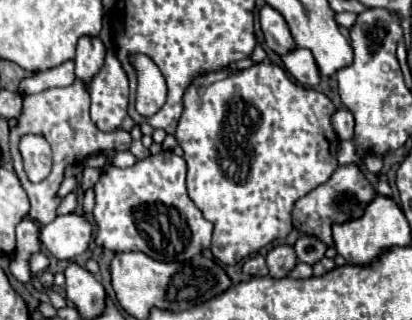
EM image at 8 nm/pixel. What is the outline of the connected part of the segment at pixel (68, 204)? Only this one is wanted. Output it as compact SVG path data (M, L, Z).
M75 192L69 193L62 199L58 209L57 215L65 215L73 212L78 205L78 196Z

